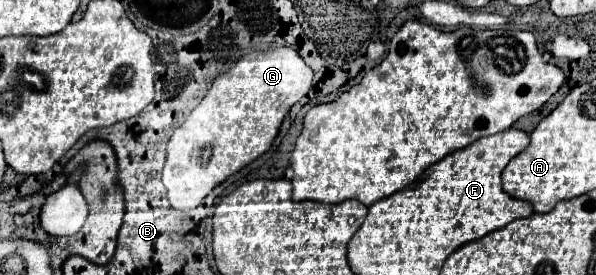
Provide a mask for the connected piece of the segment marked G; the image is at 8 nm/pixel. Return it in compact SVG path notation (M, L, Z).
M274 48L266 52L250 52L242 56L228 72L220 74L204 100L192 110L184 124L172 134L168 142L166 166L162 172L162 182L168 190L168 200L172 208L188 212L196 208L214 186L224 182L230 174L248 166L260 154L264 154L274 142L284 116L290 108L302 100L312 88L312 70L292 48Z

